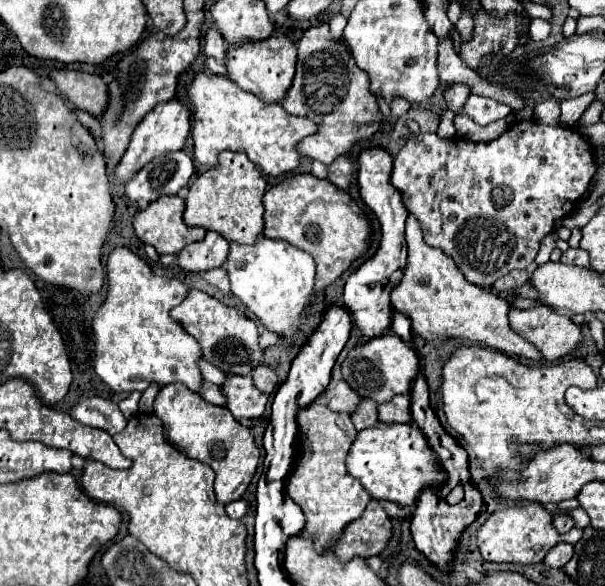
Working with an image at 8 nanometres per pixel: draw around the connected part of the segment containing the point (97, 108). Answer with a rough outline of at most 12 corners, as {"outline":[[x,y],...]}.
{"outline":[[68,69],[50,75],[74,109],[100,117],[108,85]]}

